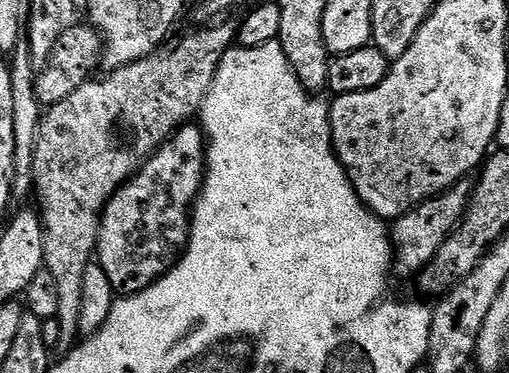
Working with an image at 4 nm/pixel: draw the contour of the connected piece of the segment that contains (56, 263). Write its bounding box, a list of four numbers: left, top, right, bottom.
[32,21,238,353]

